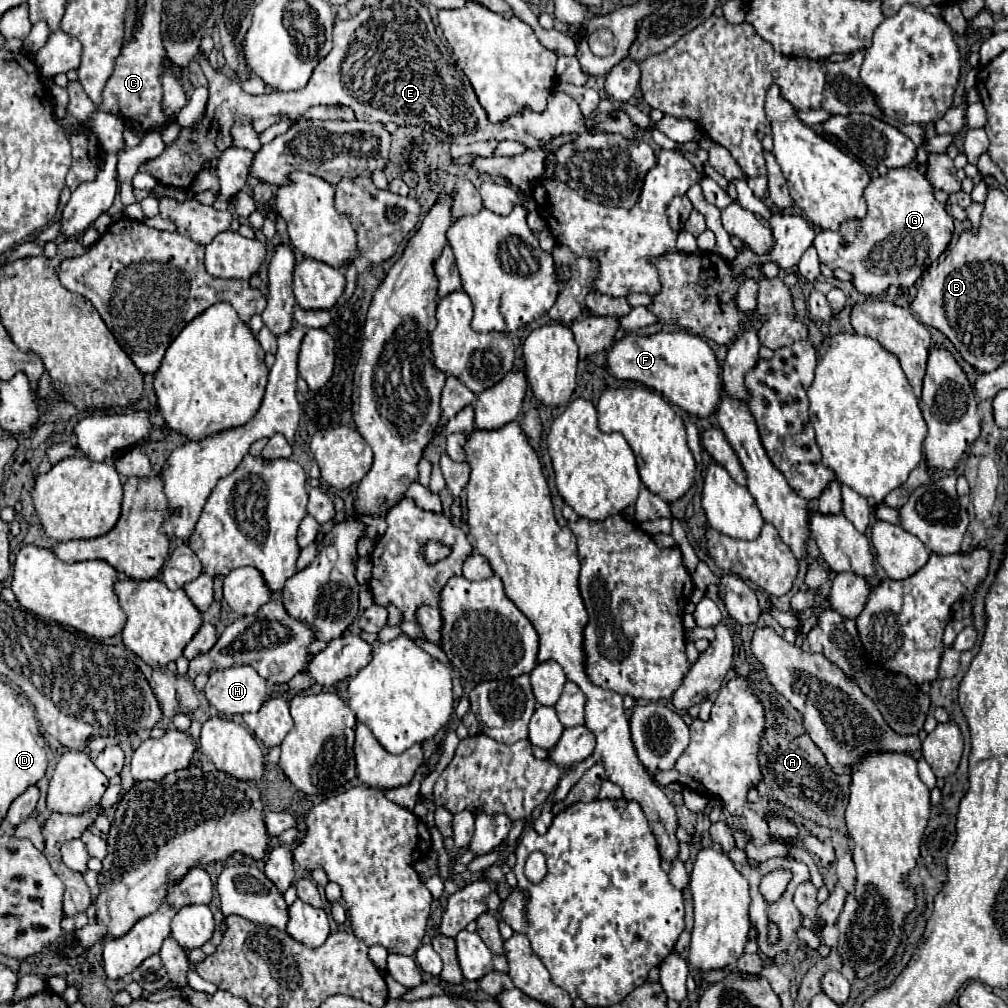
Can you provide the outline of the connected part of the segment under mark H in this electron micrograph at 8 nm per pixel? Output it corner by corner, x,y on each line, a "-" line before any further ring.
250,665
230,667
210,675
204,695
224,715
256,713
266,701
266,681

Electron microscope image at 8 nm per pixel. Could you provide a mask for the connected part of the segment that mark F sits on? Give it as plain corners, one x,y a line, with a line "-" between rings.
684,331
656,333
650,337
626,335
610,349
608,371
616,379
644,383
646,387
662,393
686,413
698,417
710,417
716,413
722,399
720,367
712,347
702,337

